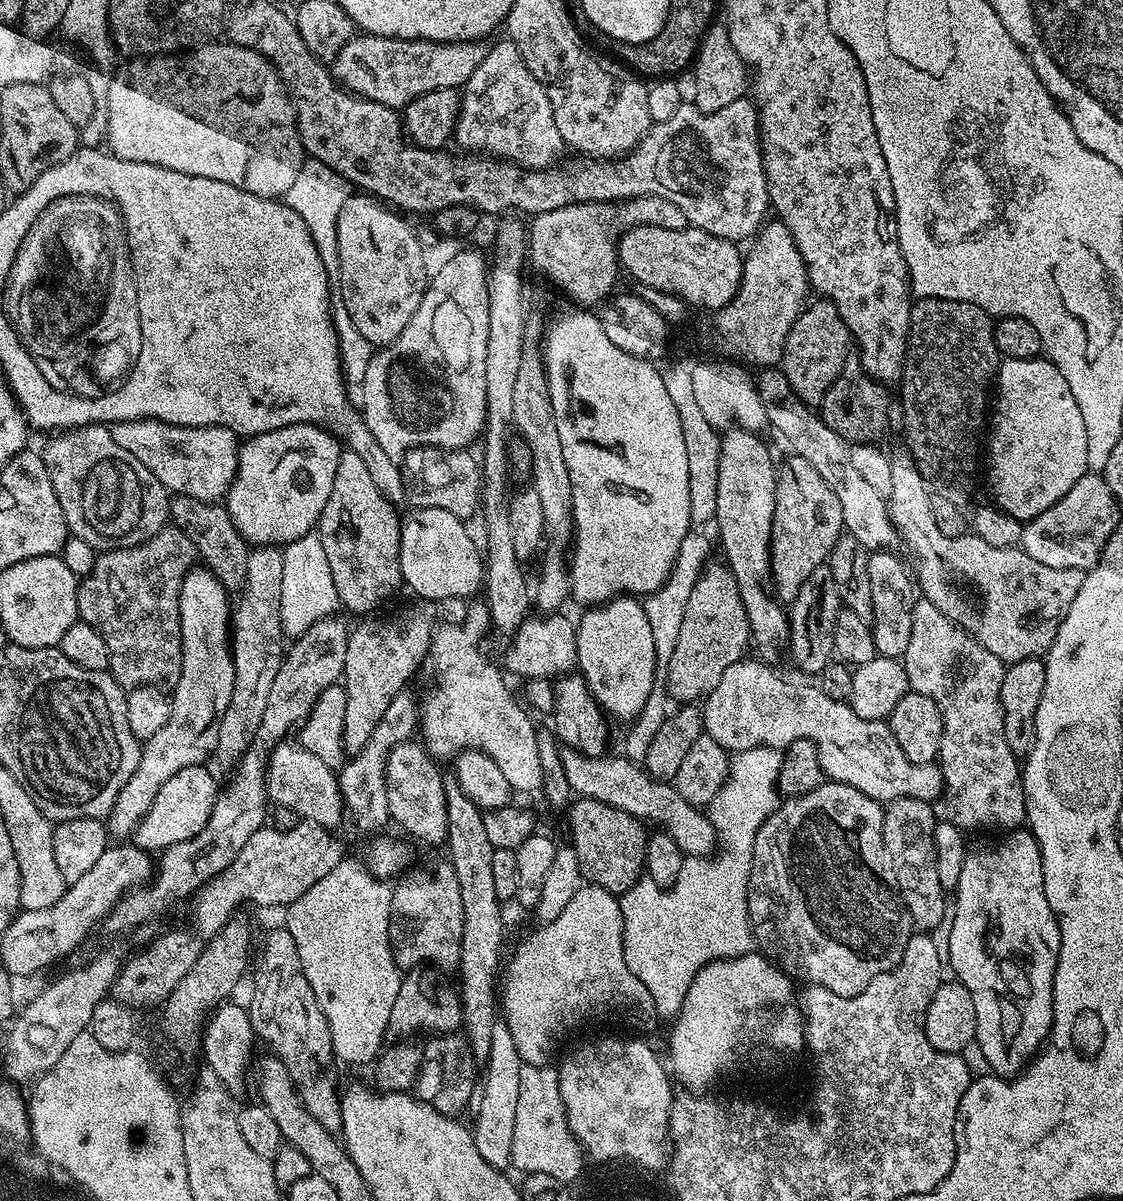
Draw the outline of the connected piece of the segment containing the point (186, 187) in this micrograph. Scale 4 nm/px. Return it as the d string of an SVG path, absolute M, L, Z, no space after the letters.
M77 147L75 156L66 158L58 166L54 166L38 178L32 187L32 202L46 202L63 192L86 194L92 192L95 196L102 196L104 200L111 200L124 213L125 230L135 251L148 252L148 274L137 284L138 314L141 320L142 351L140 368L136 370L131 392L122 398L113 398L108 404L94 410L82 408L61 407L60 412L52 412L54 401L50 390L38 382L38 374L31 368L30 362L20 355L13 355L9 362L6 375L8 387L16 397L29 425L36 428L56 428L52 430L67 430L69 428L83 428L86 424L102 424L111 426L120 424L123 420L161 420L167 424L177 424L187 428L229 428L237 437L247 438L269 432L275 428L288 428L292 424L314 424L331 432L347 451L358 454L362 462L366 462L366 470L370 470L370 478L374 478L374 486L382 490L387 500L403 501L406 496L406 480L402 475L402 468L393 457L376 445L374 434L366 426L363 415L348 401L348 392L344 389L345 369L340 362L340 343L336 337L336 328L332 324L332 310L330 295L328 296L328 274L324 270L326 261L318 254L318 246L314 246L314 238L302 218L290 210L287 202L279 199L267 200L256 194L250 194L238 186L230 186L230 182L214 182L214 178L198 178L190 174L178 174L174 170L166 170L157 164L139 164L113 156L111 151L99 152L96 148Z

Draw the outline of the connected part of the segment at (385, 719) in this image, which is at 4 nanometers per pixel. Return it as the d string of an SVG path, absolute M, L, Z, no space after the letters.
M402 691L394 698L394 702L390 702L386 714L382 714L382 722L374 726L374 734L370 734L367 746L361 752L355 753L344 767L339 769L340 793L344 798L345 809L362 830L378 832L386 822L389 823L389 794L386 786L388 755L396 744L409 743L420 723L418 700L417 697L412 697L410 692Z

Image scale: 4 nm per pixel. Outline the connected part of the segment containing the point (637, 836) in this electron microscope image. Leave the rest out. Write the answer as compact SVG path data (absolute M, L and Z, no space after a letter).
M583 798L573 799L567 814L567 839L577 851L578 866L585 881L613 894L630 891L646 872L645 860L650 832L649 829L644 829L647 828L645 821L602 801Z

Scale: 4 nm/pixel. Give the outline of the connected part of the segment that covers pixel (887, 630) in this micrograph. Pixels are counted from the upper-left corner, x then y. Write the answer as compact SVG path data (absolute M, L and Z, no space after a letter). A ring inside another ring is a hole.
M876 550L870 555L870 582L874 590L874 606L870 609L872 637L876 654L891 660L903 658L906 646L910 646L910 626L914 626L914 606L918 599L917 581L896 554L892 550Z

